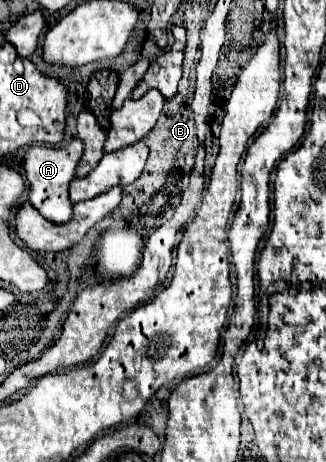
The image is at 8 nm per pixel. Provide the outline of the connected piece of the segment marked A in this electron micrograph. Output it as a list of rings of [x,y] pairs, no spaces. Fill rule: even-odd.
[[[72,139],[68,145],[62,147],[48,147],[48,145],[32,145],[24,153],[24,171],[28,181],[28,201],[36,207],[46,219],[54,223],[66,223],[72,217],[72,203],[68,199],[68,185],[74,179],[76,165],[82,157],[82,141]]]

